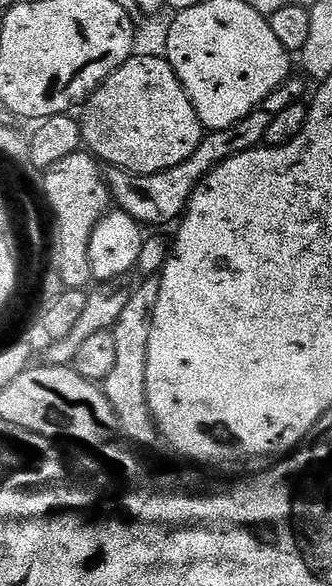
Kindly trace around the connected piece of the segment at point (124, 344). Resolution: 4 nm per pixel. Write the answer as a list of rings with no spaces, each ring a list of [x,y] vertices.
[[[144,278],[133,287],[126,302],[126,310],[122,310],[122,318],[118,318],[114,334],[114,370],[102,382],[102,387],[110,406],[114,406],[114,414],[118,414],[119,435],[129,445],[152,444],[158,440],[156,423],[150,414],[150,406],[146,398],[146,354],[150,350],[150,326],[154,306],[158,306],[160,282],[156,278]]]

